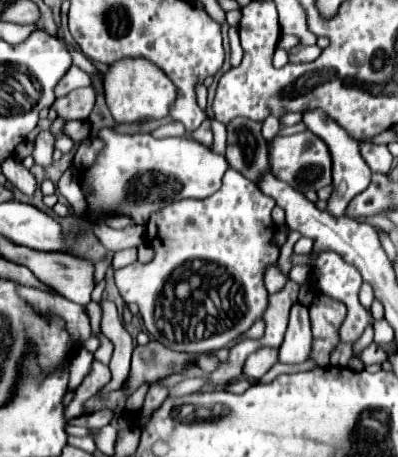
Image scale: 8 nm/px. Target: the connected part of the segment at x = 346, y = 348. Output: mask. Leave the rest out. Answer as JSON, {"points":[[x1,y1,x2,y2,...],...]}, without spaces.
{"points":[[339,343,337,349,331,353,331,365,347,367,353,359,353,343]]}

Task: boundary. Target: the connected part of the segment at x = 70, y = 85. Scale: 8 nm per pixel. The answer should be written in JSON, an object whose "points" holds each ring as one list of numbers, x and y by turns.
{"points":[[71,65,69,71,59,81,59,85,55,87,55,97,65,97,69,91,79,89,79,87,87,87,87,85,91,85,89,75,85,71,81,71,77,65]]}

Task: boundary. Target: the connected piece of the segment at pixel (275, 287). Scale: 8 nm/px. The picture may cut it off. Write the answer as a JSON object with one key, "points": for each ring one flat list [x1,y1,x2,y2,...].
{"points":[[271,265,271,269,267,269,265,285,267,285,269,293,277,293,285,285,285,277,283,277,283,273,279,273,277,265]]}

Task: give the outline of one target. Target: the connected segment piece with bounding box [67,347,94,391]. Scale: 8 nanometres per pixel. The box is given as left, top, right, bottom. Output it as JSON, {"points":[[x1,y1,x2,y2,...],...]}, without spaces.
{"points":[[79,349,79,353,73,357,71,367,69,367,69,385,67,391,75,391,77,385,83,381,83,377,89,373,91,369,91,361,94,360,93,355,87,349]]}

